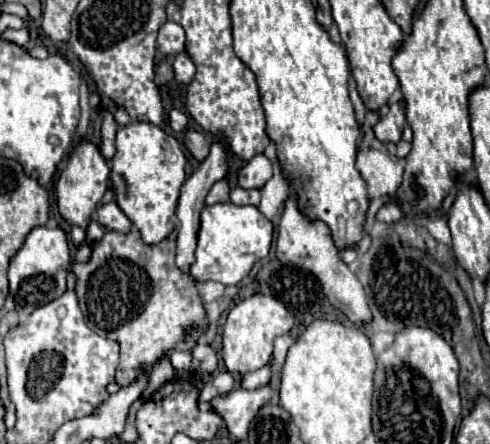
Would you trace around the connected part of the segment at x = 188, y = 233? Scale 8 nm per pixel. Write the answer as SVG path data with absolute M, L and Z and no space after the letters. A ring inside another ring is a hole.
M213 142L211 146L211 154L201 162L201 166L187 178L187 182L181 188L181 198L179 198L179 206L177 206L177 218L179 218L179 236L177 236L177 266L183 272L189 272L189 266L195 260L195 246L197 246L197 230L199 230L199 216L201 210L205 206L205 196L209 192L209 188L225 178L227 174L227 162L225 162L225 150L219 142Z

